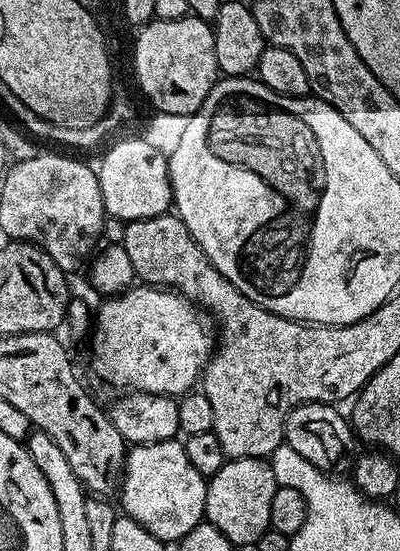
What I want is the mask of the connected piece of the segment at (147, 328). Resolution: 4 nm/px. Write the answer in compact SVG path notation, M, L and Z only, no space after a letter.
M132 285L127 290L121 291L115 297L108 297L103 300L105 302L100 308L95 308L94 322L90 327L90 336L92 335L92 371L96 375L105 375L108 383L112 387L124 387L129 392L145 391L151 395L167 395L169 397L179 397L187 395L201 382L204 366L207 365L209 357L218 342L218 328L211 315L207 311L201 309L192 300L180 294L175 289L165 289L162 287L153 287L151 285Z

